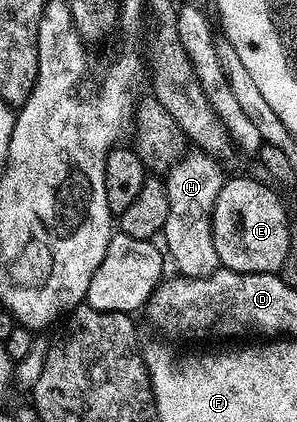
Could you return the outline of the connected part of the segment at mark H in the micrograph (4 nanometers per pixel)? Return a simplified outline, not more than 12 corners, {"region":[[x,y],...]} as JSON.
{"region":[[192,153],[164,176],[161,238],[175,272],[220,267],[210,224],[219,160]]}

